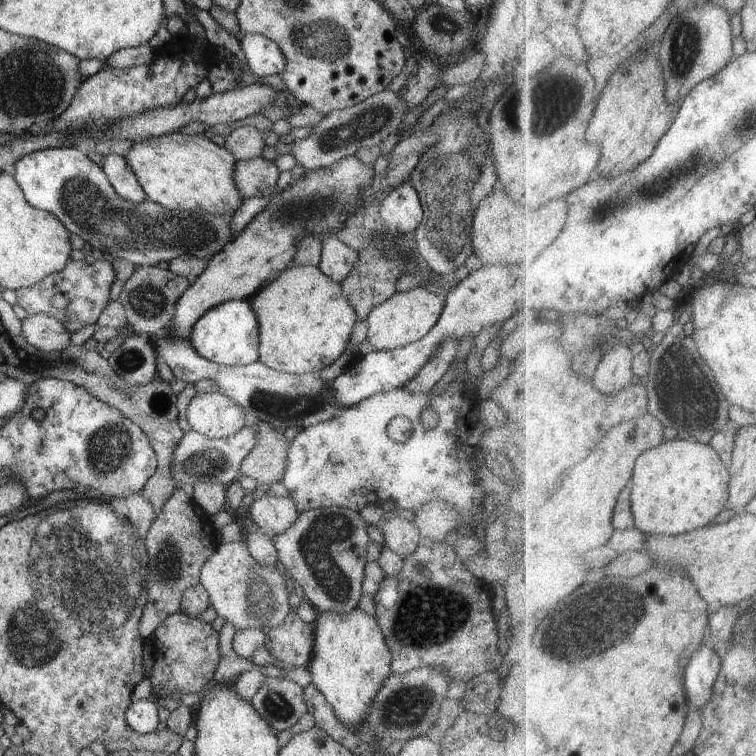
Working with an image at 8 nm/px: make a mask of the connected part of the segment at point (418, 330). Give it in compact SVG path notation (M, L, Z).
M418 286L405 292L395 292L388 300L373 308L367 316L368 348L372 351L389 351L420 340L438 322L444 300Z

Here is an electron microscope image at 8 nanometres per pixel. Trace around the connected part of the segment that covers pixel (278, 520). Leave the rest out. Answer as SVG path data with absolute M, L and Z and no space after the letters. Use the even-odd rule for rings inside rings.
M265 493L260 499L254 500L246 515L252 517L251 522L257 529L261 529L273 536L280 535L282 532L288 530L288 528L296 522L299 513L290 498L278 498L276 496L268 496L268 494Z

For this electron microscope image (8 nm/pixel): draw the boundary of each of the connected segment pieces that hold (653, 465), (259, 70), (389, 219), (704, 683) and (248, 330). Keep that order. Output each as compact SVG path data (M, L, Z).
M678 437L664 441L661 446L642 454L641 459L637 461L637 471L632 483L632 504L637 528L646 535L680 536L715 524L721 513L728 509L732 478L731 468L725 464L714 446L693 437L689 439Z
M243 34L240 46L253 80L257 77L278 76L284 72L286 58L274 40L260 34Z
M408 180L395 186L380 206L380 228L388 233L410 236L423 221L421 200Z
M705 644L698 652L694 652L686 670L686 688L691 705L702 709L712 702L714 686L722 673L723 660L715 648L708 648Z
M230 300L208 310L194 324L189 344L200 357L226 367L259 361L259 326L249 301Z

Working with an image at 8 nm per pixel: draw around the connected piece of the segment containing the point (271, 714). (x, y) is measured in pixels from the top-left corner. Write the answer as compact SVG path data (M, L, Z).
M266 677L250 703L277 734L293 728L307 712L302 686L282 677Z

